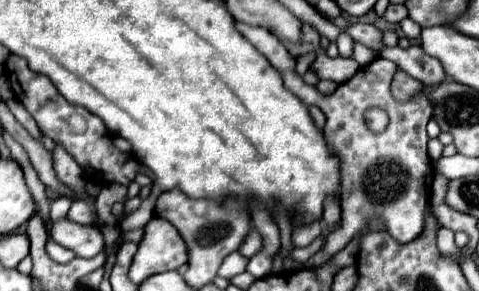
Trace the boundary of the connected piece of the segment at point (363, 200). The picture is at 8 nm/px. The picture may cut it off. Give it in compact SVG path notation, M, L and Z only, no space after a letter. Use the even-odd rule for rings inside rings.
M237 22L237 30L271 62L273 68L281 74L285 86L301 98L307 106L315 104L319 106L325 116L325 138L329 142L329 148L339 156L341 160L341 176L343 176L343 194L341 194L341 228L331 232L327 238L327 244L323 250L313 254L305 266L315 268L323 266L327 258L343 250L343 246L367 224L369 218L379 216L385 220L387 232L397 242L411 242L415 240L423 230L423 214L425 206L429 204L431 196L431 184L433 184L433 168L431 160L427 156L427 132L425 126L431 120L431 104L425 94L417 94L409 102L397 102L391 96L389 84L393 78L393 72L397 70L397 64L385 58L375 58L371 64L363 66L353 78L339 84L335 92L321 94L317 86L309 86L303 76L295 72L295 58L291 58L289 50L265 28L247 26L243 22ZM369 108L381 108L389 116L389 124L383 132L375 134L369 130L365 122L365 112Z

